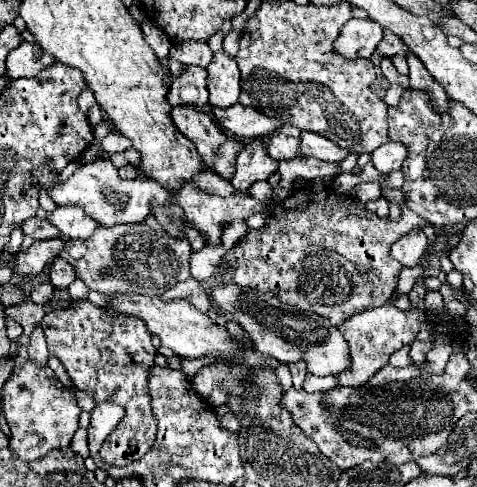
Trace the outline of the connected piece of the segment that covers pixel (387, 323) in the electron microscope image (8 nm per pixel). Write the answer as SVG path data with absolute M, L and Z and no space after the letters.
M379 306L379 308L371 308L371 310L351 316L341 326L337 326L337 330L343 334L343 338L349 344L351 366L335 378L339 380L339 386L357 388L357 386L363 386L369 376L379 372L389 362L389 356L395 350L399 350L401 346L411 344L415 340L415 336L419 334L419 320L413 310L403 312L395 306Z

